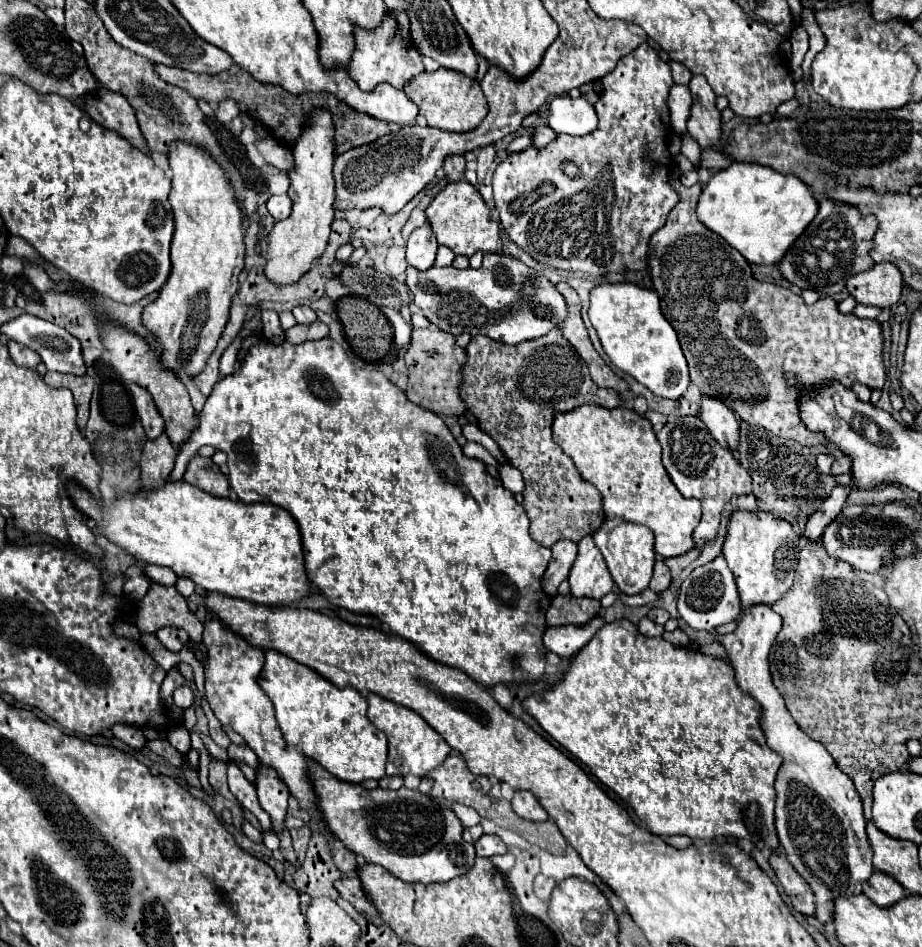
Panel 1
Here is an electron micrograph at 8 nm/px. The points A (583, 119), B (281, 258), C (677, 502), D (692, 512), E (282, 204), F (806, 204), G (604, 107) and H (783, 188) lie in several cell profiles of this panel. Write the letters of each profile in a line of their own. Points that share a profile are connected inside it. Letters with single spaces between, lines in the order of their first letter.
A
B
C D
E
F H
G

